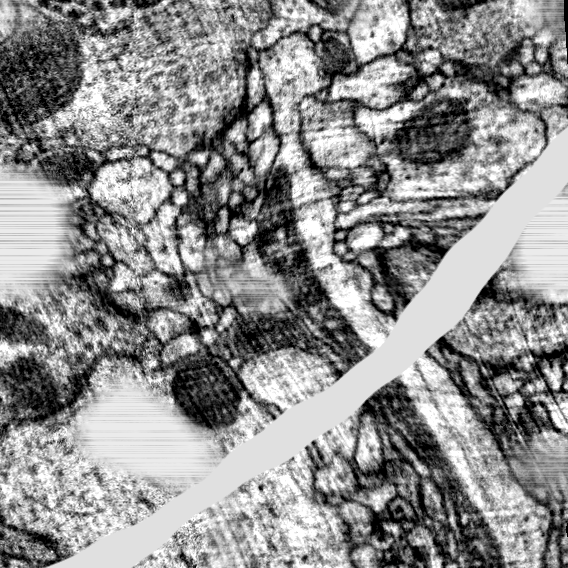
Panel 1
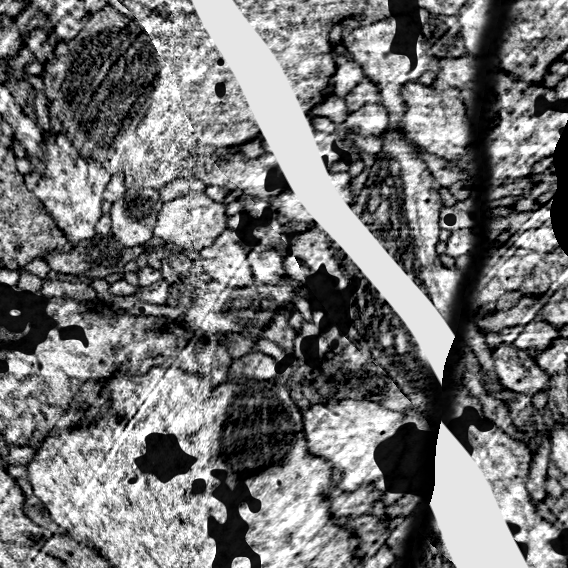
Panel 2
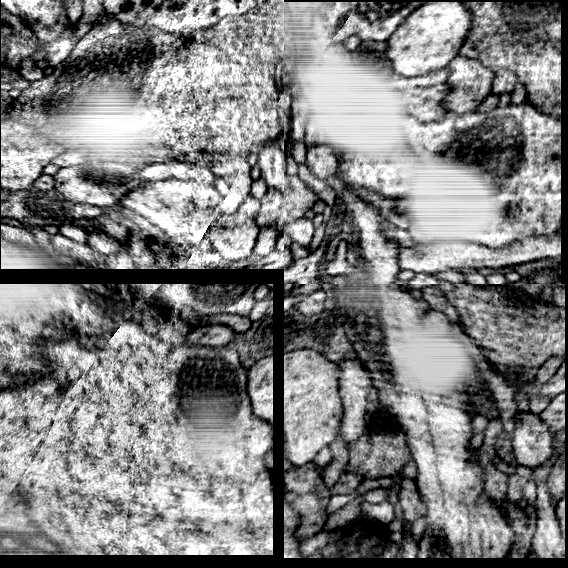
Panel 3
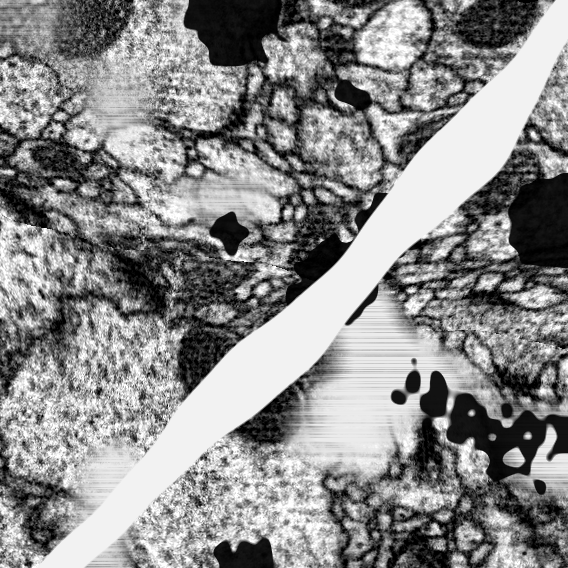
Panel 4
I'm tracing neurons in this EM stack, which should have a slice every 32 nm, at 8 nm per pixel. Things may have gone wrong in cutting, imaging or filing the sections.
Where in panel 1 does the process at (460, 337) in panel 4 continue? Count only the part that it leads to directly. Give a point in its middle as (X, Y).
(382, 299)

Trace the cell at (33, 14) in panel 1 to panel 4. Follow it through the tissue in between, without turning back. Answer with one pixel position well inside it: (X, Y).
(183, 61)

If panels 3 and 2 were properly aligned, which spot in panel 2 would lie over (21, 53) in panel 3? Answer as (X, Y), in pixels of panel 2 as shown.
(30, 28)

